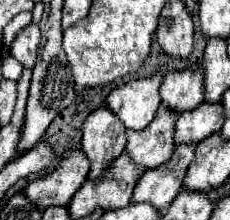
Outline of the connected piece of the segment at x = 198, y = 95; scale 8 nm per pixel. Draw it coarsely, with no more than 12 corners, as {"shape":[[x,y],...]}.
{"shape":[[203,70],[167,72],[159,94],[175,112],[205,100]]}

